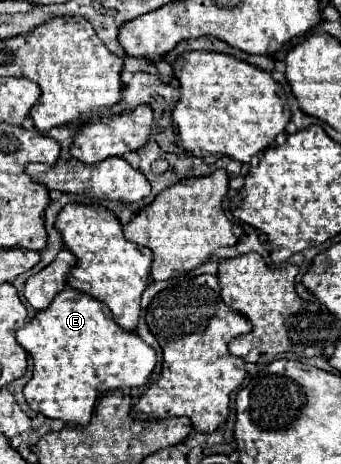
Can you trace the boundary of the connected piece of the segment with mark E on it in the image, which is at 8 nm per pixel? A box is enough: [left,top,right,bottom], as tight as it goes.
[18,286,156,426]

